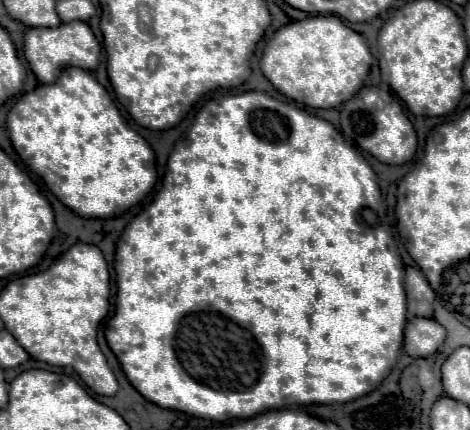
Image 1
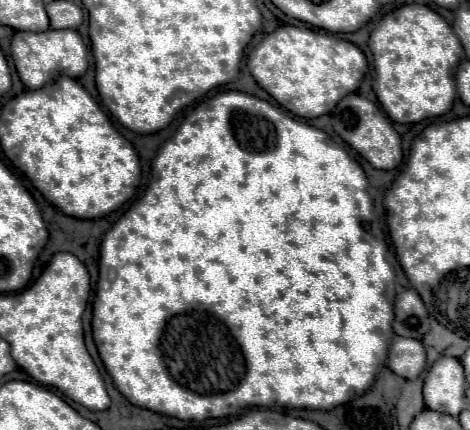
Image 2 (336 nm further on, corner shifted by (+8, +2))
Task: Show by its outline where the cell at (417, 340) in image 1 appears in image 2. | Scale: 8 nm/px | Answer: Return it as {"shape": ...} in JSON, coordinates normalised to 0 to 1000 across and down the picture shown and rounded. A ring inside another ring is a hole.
{"shape":[[[838,784],[826,816],[826,853],[860,881],[885,881],[906,853],[902,802],[877,784]]]}

